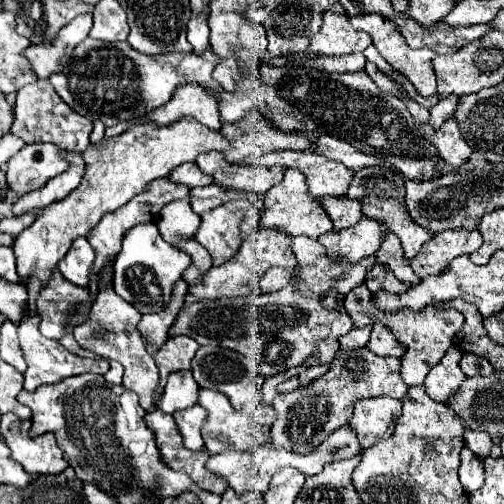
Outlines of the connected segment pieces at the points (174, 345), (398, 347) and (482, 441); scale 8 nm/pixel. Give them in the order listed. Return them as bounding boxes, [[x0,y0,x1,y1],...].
[[155,335,199,387],[367,323,405,357],[465,431,492,457]]

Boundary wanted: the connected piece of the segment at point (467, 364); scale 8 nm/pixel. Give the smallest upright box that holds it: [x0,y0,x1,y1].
[459,351,493,377]

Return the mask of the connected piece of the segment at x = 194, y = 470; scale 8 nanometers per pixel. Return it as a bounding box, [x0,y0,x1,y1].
[145,409,227,495]

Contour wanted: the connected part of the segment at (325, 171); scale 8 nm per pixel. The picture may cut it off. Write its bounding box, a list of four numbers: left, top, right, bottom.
[241,151,353,197]

